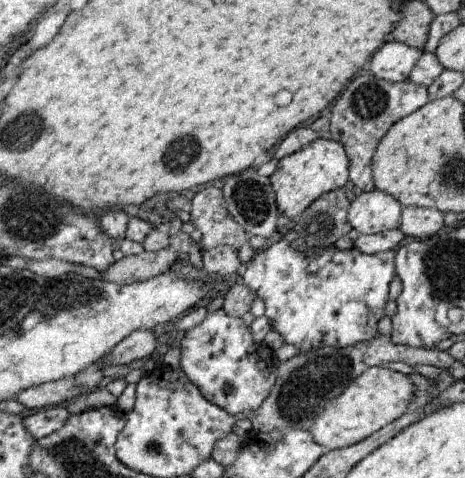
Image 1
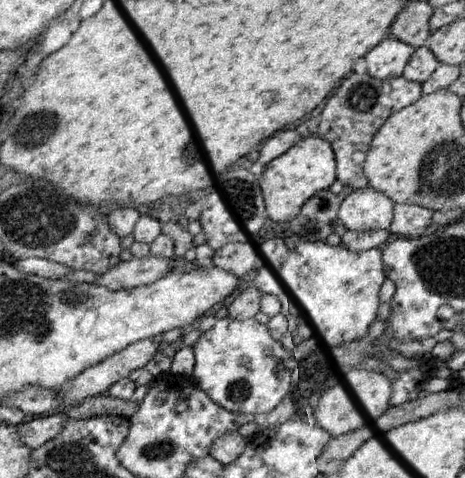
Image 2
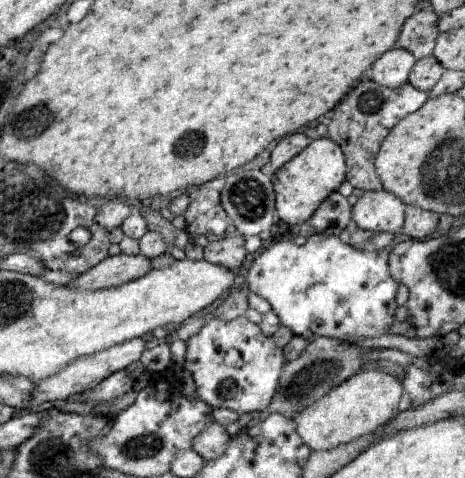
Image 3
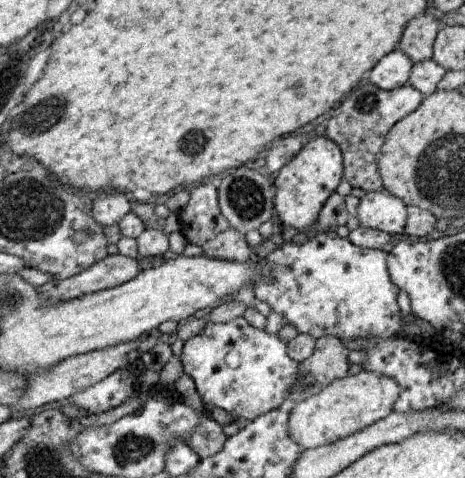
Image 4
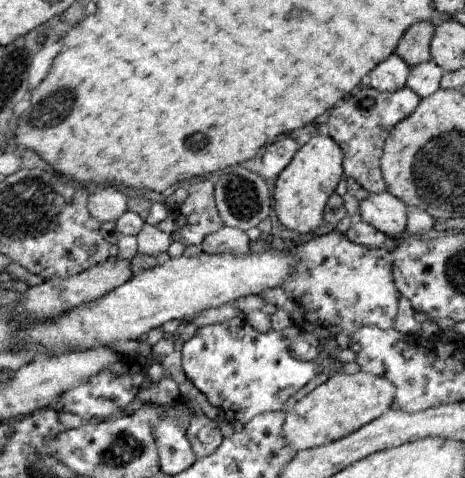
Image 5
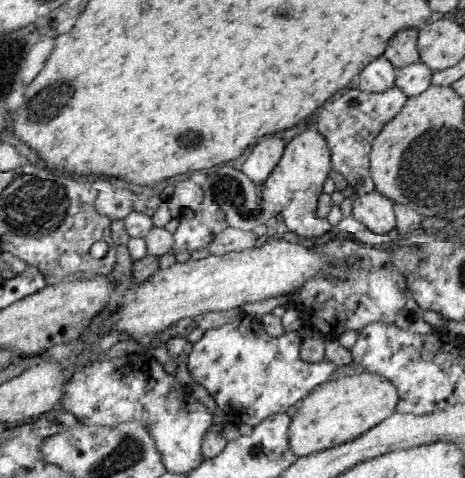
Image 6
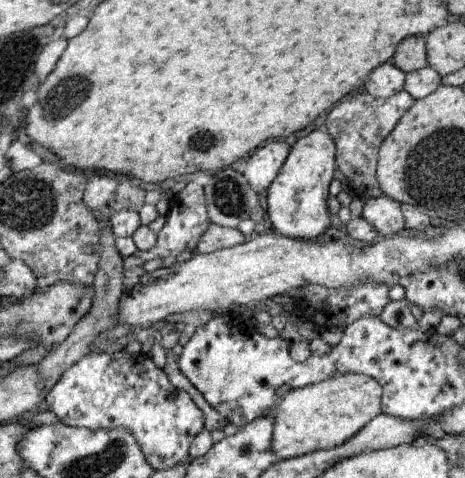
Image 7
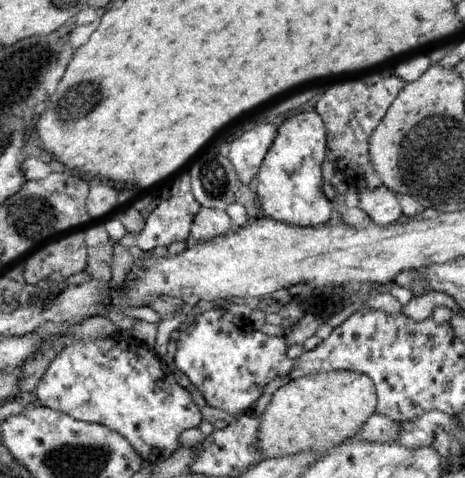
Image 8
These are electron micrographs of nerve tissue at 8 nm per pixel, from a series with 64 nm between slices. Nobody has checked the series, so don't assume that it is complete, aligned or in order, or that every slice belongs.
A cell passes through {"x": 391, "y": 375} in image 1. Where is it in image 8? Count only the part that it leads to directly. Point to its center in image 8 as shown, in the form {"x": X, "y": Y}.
{"x": 310, "y": 414}

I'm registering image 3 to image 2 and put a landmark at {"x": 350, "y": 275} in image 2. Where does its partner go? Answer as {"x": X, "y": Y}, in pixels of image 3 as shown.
{"x": 363, "y": 276}

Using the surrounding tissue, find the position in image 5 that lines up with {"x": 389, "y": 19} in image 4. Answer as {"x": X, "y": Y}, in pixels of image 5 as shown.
{"x": 389, "y": 19}

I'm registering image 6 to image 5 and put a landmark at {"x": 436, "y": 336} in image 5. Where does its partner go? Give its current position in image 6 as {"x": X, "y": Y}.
{"x": 445, "y": 338}

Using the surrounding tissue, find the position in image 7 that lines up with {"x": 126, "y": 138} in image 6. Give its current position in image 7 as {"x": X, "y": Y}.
{"x": 135, "y": 140}

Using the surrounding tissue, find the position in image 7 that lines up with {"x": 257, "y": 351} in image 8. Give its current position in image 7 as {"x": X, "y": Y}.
{"x": 260, "y": 358}

